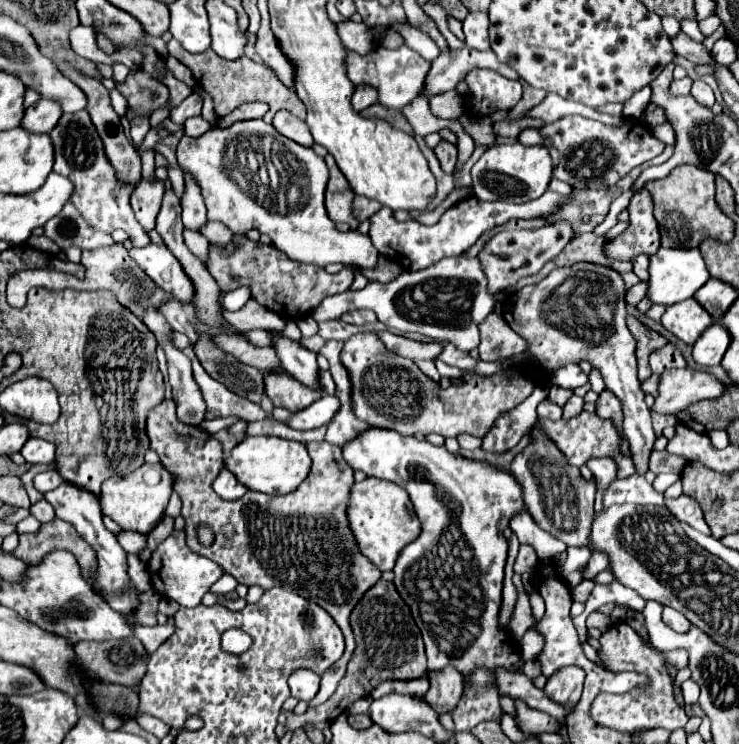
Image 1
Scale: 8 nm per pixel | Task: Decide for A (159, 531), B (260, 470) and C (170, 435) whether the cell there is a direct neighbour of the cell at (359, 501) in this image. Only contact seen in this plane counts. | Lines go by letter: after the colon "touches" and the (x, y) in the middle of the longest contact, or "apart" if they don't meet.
A: apart
B: apart
C: touches (355, 535)

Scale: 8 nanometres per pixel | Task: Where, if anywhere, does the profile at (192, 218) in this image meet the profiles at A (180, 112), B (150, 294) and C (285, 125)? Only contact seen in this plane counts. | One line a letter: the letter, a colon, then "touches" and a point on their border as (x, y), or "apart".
A: apart
B: apart
C: apart

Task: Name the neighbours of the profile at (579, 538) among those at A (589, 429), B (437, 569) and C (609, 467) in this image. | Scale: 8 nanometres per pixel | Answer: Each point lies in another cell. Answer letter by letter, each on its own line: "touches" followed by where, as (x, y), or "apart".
A: touches (557, 449)
B: touches (520, 488)
C: touches (594, 497)

